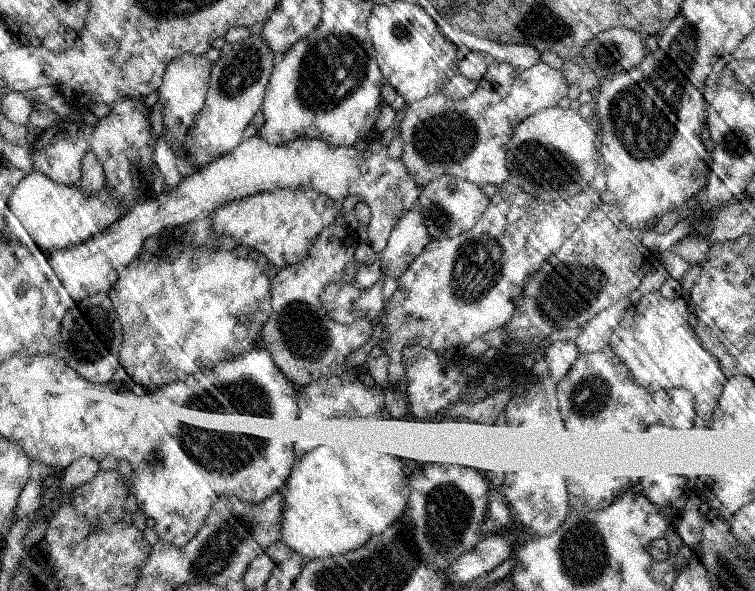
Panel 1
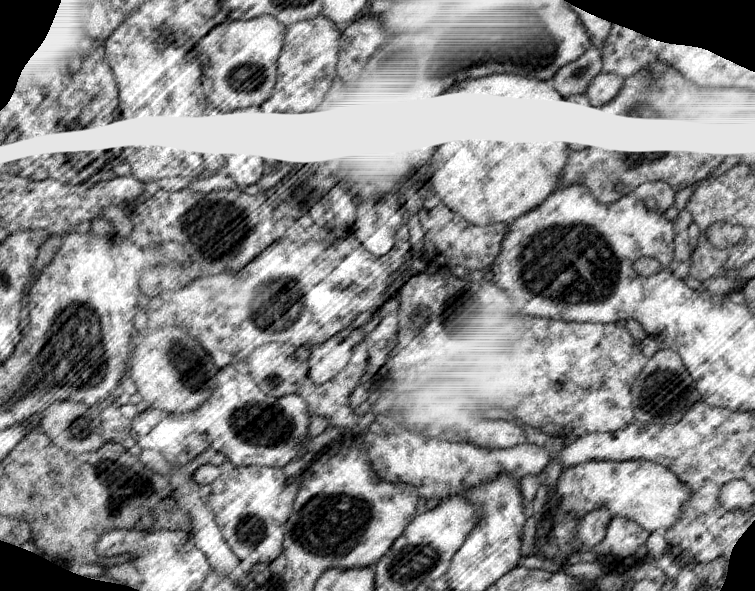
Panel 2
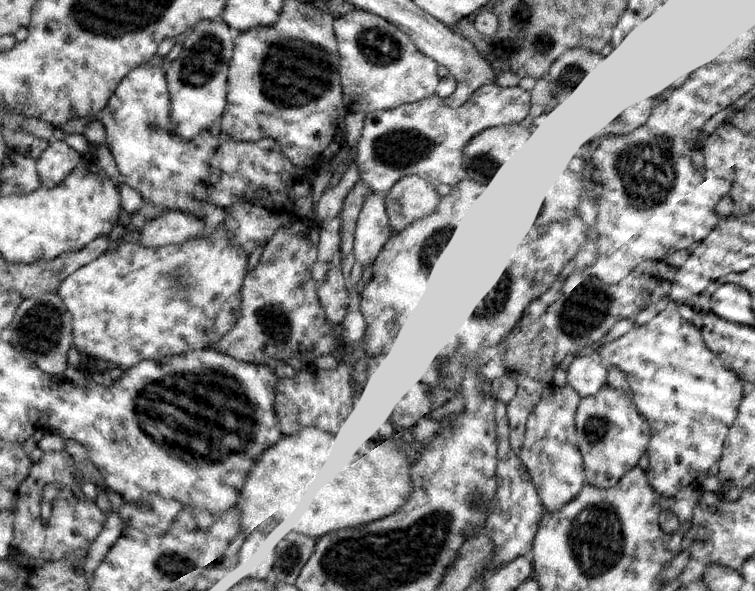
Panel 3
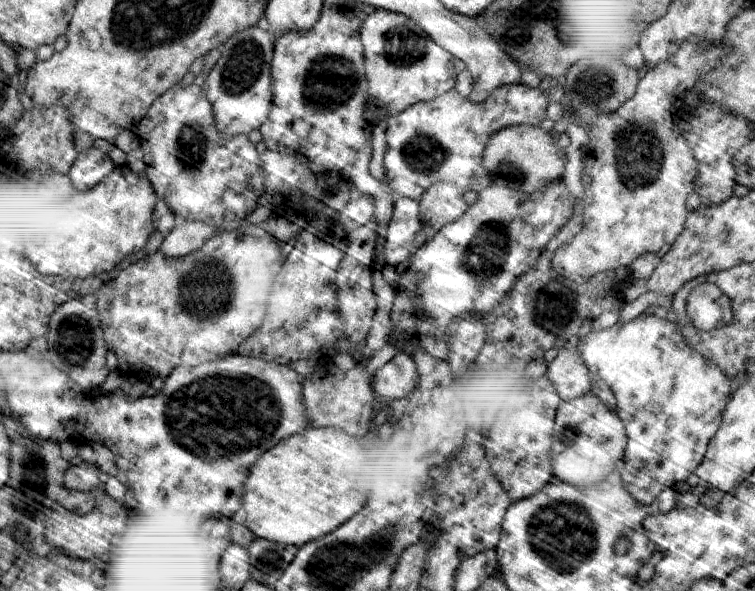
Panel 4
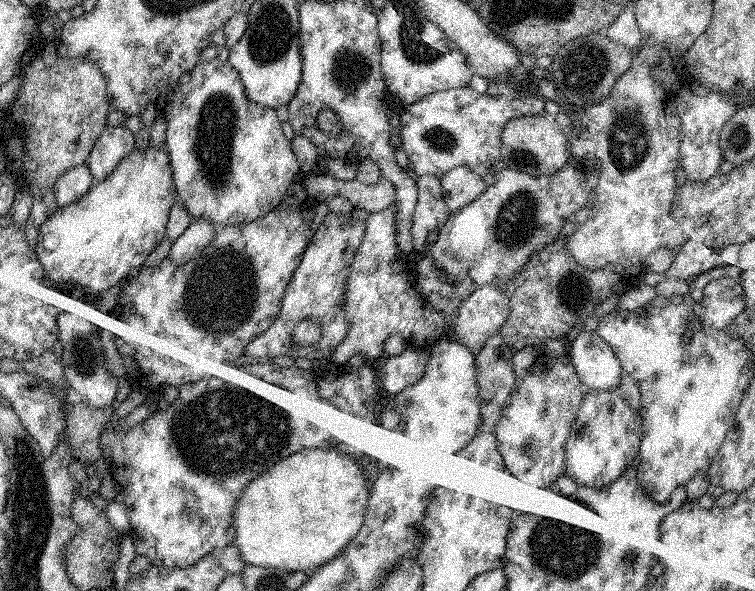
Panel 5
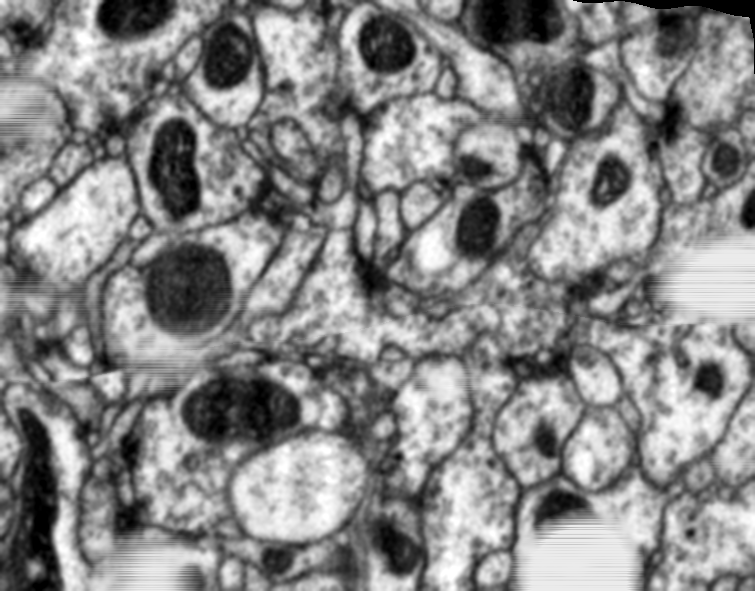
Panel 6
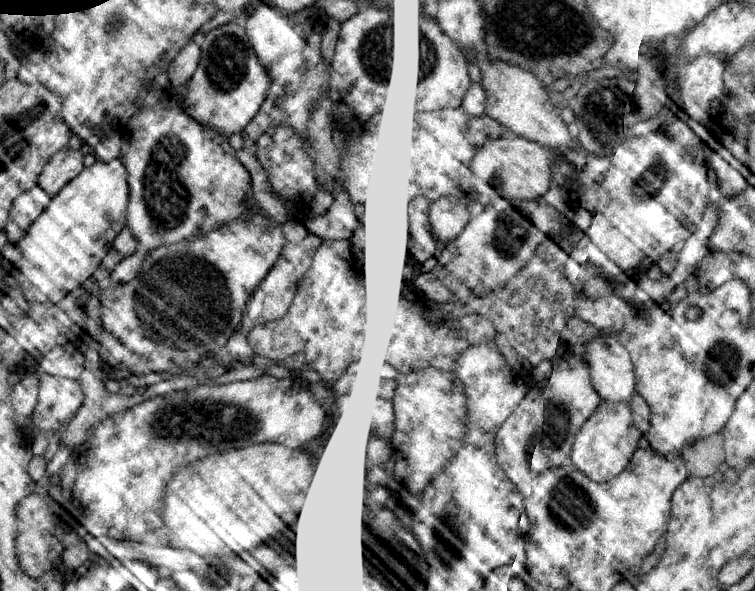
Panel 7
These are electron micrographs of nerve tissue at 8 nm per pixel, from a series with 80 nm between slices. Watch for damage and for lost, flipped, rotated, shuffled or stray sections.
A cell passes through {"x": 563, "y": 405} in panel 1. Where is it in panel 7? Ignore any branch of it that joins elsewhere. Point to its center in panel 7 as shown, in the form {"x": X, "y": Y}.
{"x": 602, "y": 449}

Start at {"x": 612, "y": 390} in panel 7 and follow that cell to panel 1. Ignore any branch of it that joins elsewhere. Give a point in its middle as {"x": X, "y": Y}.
{"x": 561, "y": 355}

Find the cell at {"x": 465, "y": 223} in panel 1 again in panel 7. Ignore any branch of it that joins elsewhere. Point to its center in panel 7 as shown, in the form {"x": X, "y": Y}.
{"x": 448, "y": 215}

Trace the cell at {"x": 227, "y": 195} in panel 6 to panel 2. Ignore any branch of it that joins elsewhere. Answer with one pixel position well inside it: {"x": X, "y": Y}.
{"x": 492, "y": 546}

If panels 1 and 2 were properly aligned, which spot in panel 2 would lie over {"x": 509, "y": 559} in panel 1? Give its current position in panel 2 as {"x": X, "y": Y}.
{"x": 359, "y": 0}

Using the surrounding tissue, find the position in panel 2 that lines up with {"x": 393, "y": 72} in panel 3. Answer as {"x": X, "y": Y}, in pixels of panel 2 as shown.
{"x": 250, "y": 501}

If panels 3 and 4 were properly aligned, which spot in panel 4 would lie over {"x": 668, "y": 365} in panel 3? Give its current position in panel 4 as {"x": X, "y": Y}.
{"x": 650, "y": 370}

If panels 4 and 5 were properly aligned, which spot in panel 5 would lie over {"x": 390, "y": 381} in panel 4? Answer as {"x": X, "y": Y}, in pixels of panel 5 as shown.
{"x": 408, "y": 376}

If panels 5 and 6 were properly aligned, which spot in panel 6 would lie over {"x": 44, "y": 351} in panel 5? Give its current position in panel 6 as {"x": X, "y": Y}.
{"x": 16, "y": 339}

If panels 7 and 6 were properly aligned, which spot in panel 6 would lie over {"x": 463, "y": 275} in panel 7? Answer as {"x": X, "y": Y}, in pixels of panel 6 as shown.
{"x": 429, "y": 260}

